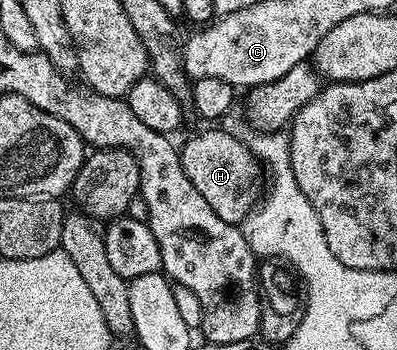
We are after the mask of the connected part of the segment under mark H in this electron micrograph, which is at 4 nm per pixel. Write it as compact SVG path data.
M206 130L203 134L192 135L186 143L181 143L180 153L184 176L188 176L188 180L192 180L192 185L196 187L196 192L200 192L204 200L208 200L212 212L216 212L216 216L220 216L220 220L225 222L245 223L247 214L250 213L260 194L260 186L258 190L260 160L250 151L249 145L226 130Z

